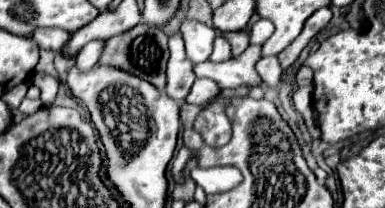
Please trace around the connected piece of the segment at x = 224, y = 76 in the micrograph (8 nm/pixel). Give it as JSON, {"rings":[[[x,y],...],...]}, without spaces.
{"rings":[[[248,47],[242,55],[232,57],[232,61],[196,63],[194,73],[196,73],[196,77],[210,77],[228,87],[260,83],[258,73],[254,71],[254,47]]]}

